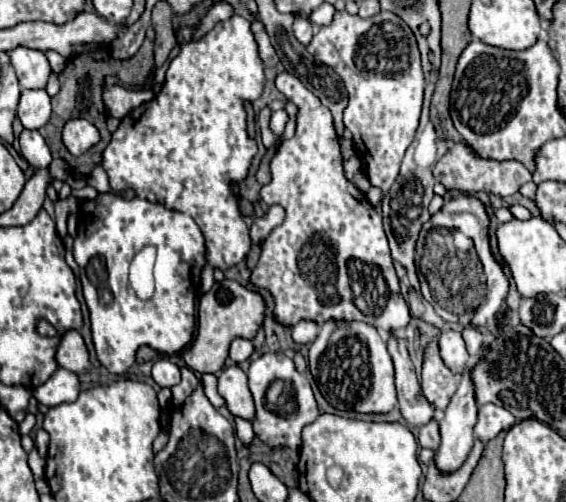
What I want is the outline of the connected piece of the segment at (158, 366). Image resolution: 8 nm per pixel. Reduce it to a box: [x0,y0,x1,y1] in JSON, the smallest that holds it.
[152,359,180,387]

